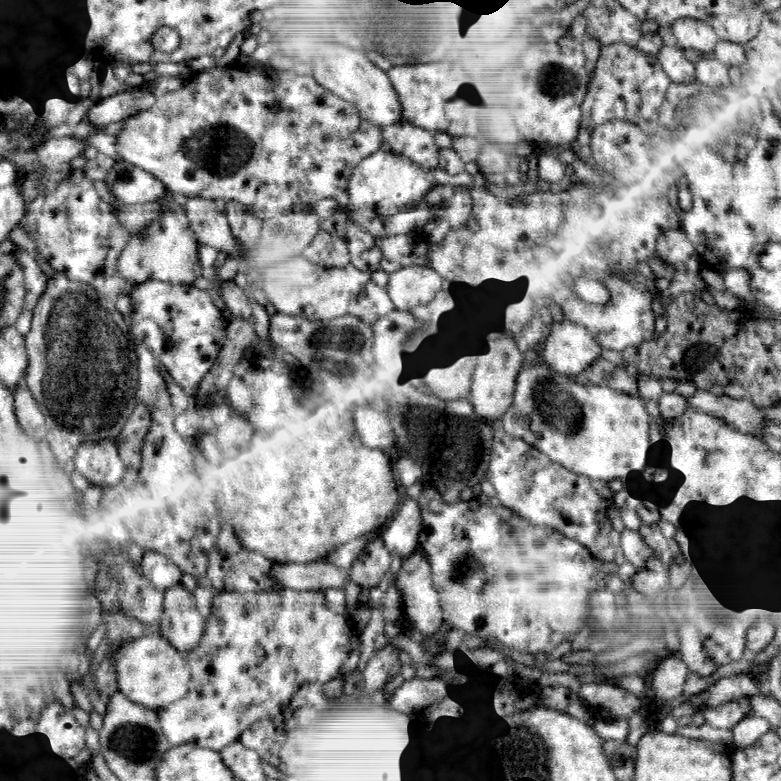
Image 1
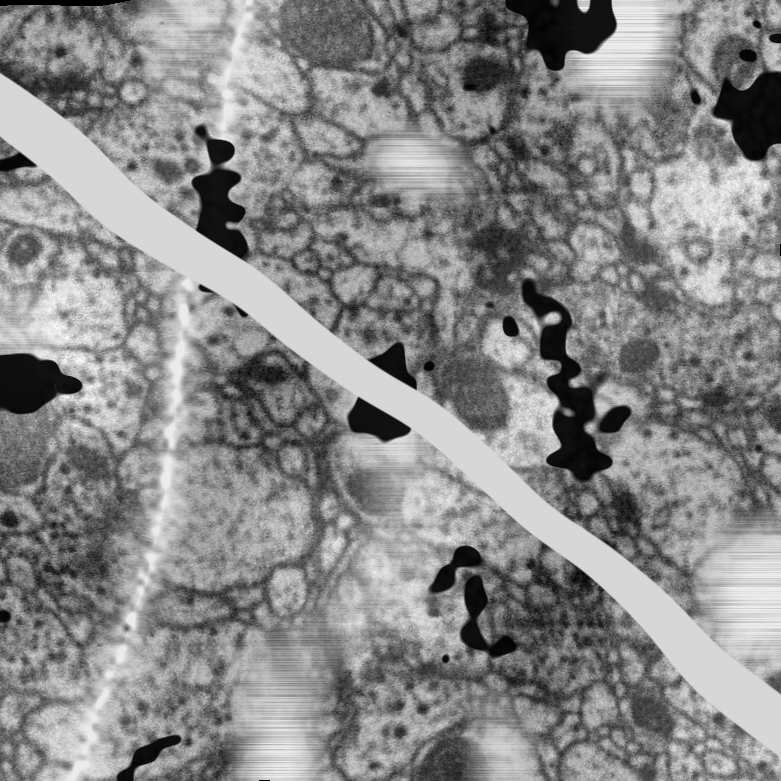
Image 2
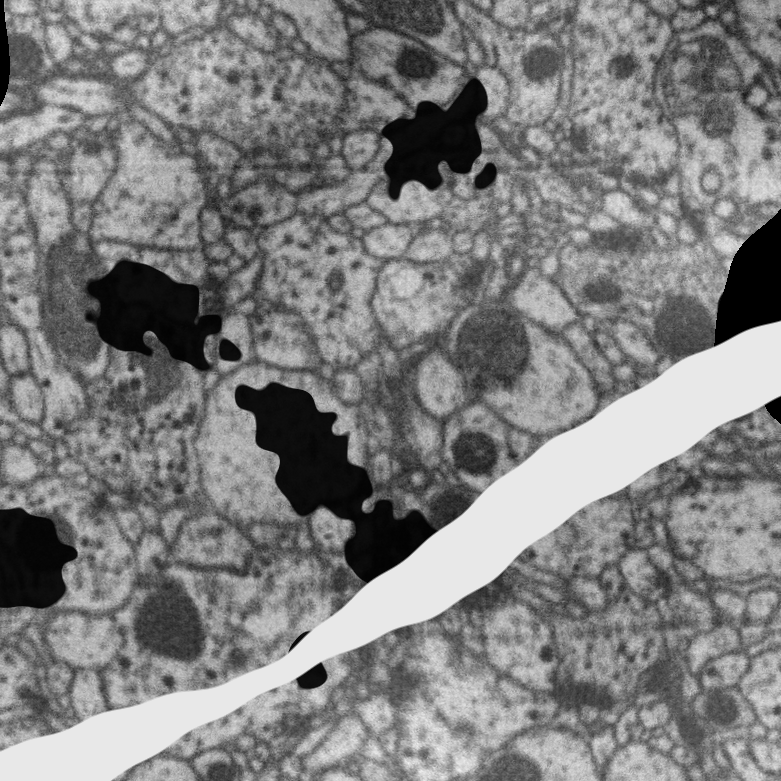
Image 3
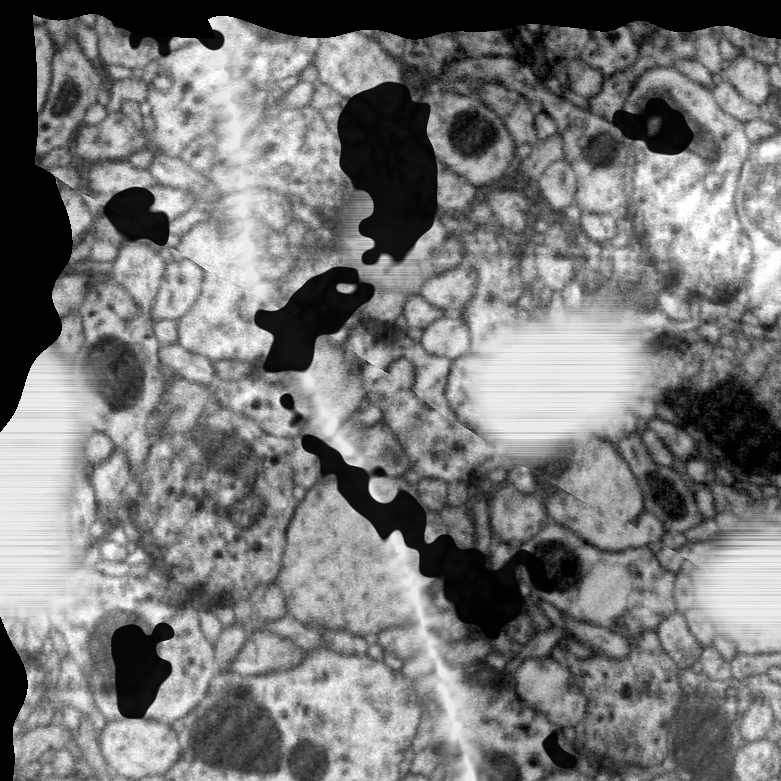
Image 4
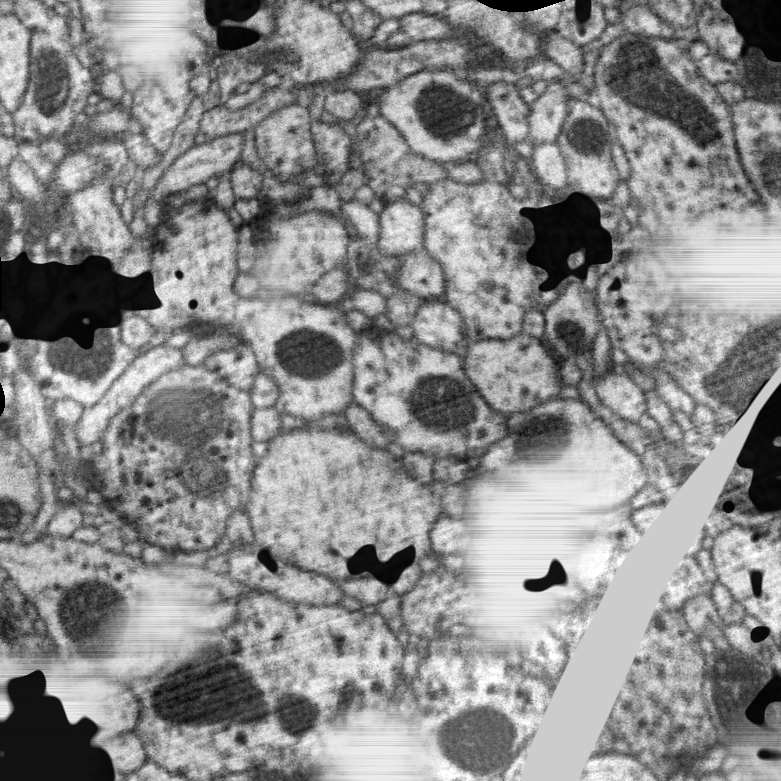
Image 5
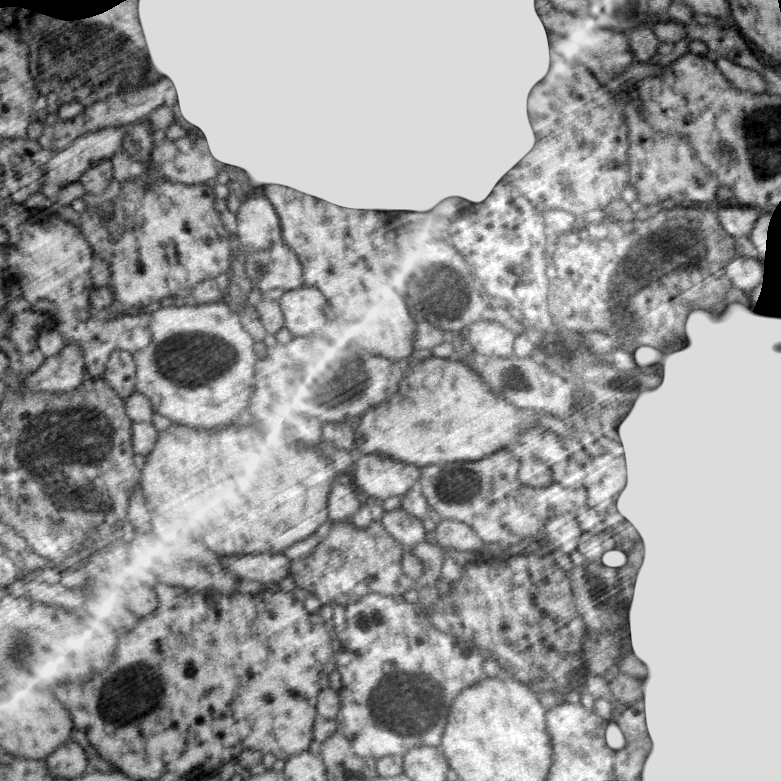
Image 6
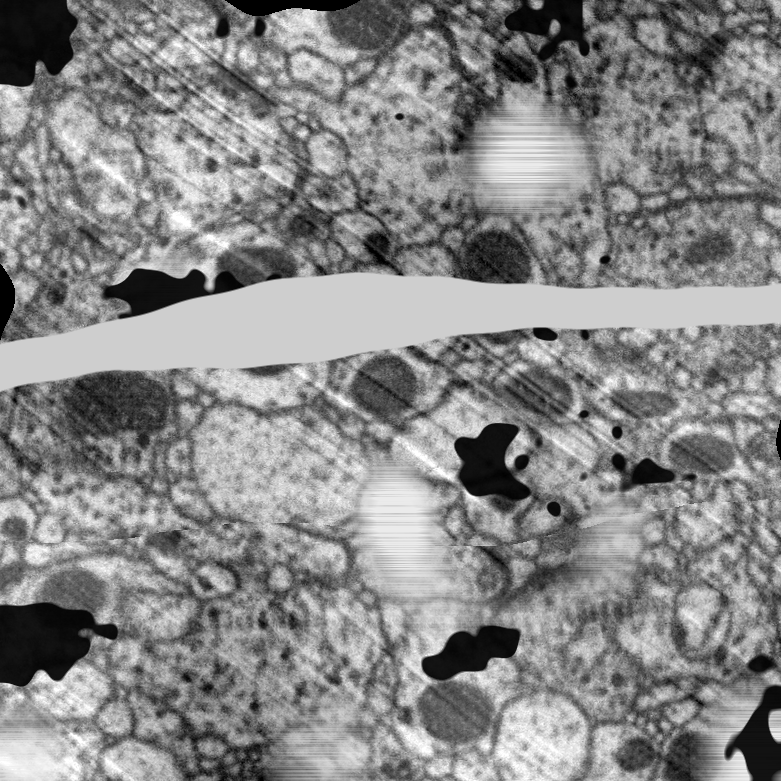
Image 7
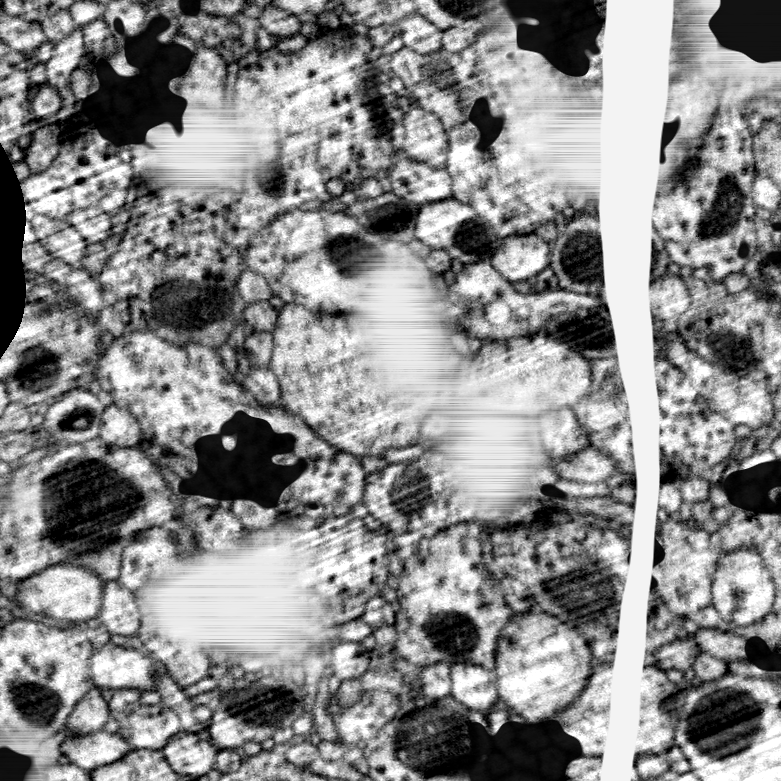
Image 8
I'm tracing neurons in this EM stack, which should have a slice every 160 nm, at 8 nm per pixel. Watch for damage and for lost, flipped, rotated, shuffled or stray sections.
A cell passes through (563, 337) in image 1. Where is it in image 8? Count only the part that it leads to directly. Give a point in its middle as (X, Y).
(666, 297)

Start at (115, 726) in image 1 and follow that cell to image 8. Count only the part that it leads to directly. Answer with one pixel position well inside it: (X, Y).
(119, 610)

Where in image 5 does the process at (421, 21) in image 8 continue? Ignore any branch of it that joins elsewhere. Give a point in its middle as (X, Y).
(392, 168)

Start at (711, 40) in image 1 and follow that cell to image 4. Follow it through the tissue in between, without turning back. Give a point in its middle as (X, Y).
(751, 79)

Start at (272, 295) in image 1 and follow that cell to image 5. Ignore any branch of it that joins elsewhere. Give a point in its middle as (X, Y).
(419, 394)

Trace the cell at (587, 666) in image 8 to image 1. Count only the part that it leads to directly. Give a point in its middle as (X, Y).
(549, 773)

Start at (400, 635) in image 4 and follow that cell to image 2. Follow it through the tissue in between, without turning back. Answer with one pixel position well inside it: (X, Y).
(286, 588)

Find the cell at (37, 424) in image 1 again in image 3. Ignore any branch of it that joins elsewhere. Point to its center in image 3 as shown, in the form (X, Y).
(13, 346)

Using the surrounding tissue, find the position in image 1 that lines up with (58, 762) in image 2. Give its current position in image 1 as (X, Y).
(123, 694)

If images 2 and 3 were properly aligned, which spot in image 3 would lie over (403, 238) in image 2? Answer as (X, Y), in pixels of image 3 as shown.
(453, 208)

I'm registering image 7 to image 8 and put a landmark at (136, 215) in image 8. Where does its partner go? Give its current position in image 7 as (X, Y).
(40, 269)

